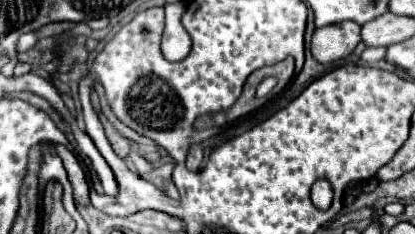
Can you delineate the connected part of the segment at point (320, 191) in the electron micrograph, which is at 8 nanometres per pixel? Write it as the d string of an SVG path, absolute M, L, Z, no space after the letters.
M326 179L316 181L311 189L311 200L321 210L329 208L333 199L333 191Z

